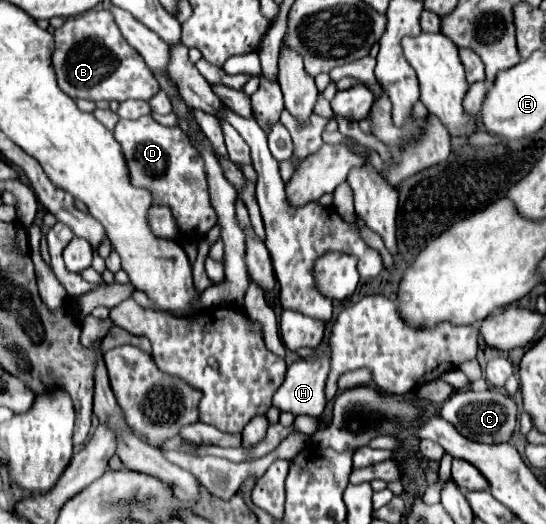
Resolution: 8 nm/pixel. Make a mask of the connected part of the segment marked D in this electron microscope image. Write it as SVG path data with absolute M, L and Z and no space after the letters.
M140 117L136 121L120 119L114 127L114 137L126 155L132 183L152 191L154 205L170 205L172 215L184 235L202 237L216 225L216 211L210 203L204 159L188 143L178 125L164 127L152 117Z

